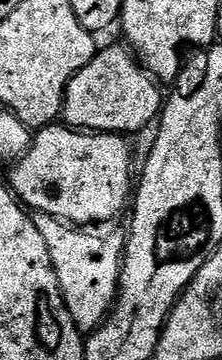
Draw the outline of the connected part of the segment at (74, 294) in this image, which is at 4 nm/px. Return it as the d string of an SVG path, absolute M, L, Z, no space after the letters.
M48 214L34 215L37 232L45 236L45 244L49 244L49 256L53 260L53 268L57 272L59 287L63 293L65 304L69 308L69 316L73 316L75 326L81 332L98 330L104 318L115 305L115 298L119 294L119 273L123 267L123 248L125 238L120 234L98 234L95 228L80 228L74 224L64 224L60 219Z

